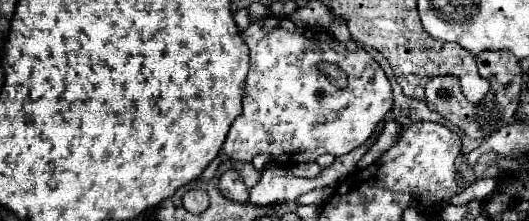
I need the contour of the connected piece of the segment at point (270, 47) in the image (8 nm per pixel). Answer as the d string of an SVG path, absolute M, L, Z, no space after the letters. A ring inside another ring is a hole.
M262 17L258 21L252 21L248 29L242 31L242 39L250 47L250 71L242 99L244 111L232 123L222 147L222 151L232 161L252 161L256 155L266 153L276 165L292 167L296 163L316 161L324 153L340 157L364 145L366 139L370 139L370 135L374 133L376 125L392 109L392 89L386 73L354 41L336 41L334 37L328 37L324 33L312 33L308 29L296 27L292 21L288 21L288 17ZM320 61L330 61L342 67L342 71L348 75L348 87L338 89L336 85L332 85L316 69ZM320 89L324 91L322 97L316 95Z

